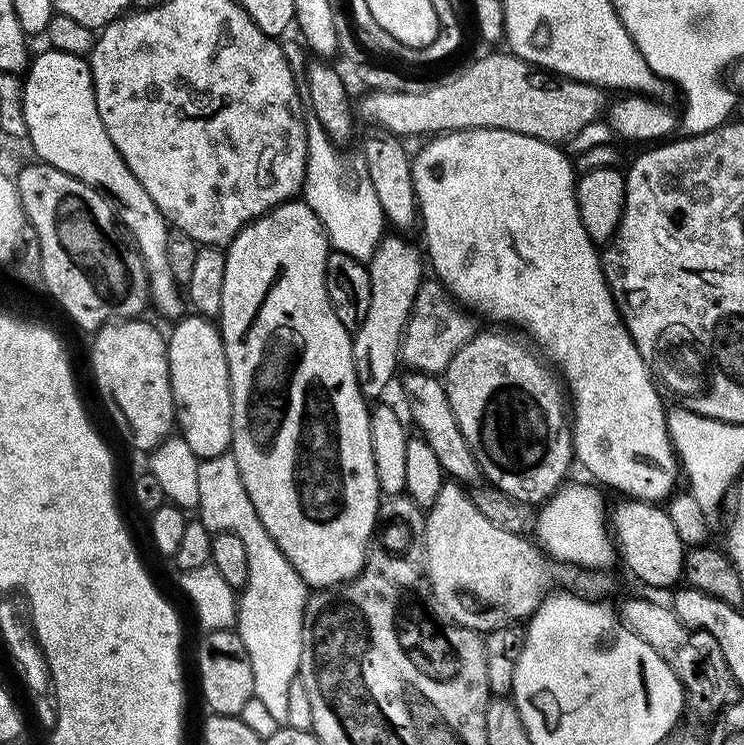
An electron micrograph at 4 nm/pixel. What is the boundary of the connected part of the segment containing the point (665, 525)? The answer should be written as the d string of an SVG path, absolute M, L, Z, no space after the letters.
M629 499L611 509L610 524L614 529L614 543L619 559L641 580L652 588L668 588L681 583L684 575L686 545L678 538L670 514L659 503Z

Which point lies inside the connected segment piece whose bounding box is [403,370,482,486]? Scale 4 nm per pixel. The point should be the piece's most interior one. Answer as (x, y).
(430, 409)

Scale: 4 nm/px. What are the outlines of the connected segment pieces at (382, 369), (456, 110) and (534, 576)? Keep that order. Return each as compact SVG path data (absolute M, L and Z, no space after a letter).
M385 235L371 260L367 261L370 274L370 310L366 310L366 319L352 338L354 370L360 383L360 392L366 398L380 396L387 390L388 383L396 372L396 364L398 368L401 361L400 337L404 335L404 328L408 325L414 298L426 279L426 264L422 259L421 249L419 252L400 236L403 235Z
M501 50L496 52L493 56L484 56L481 60L476 60L473 64L465 66L461 72L456 72L453 76L448 76L445 80L440 80L437 84L421 87L419 92L414 94L402 94L401 92L374 92L369 91L368 96L364 96L358 100L358 116L364 120L369 120L372 126L377 129L392 132L396 136L401 138L409 138L408 136L420 136L423 132L432 132L428 134L443 134L445 132L464 132L467 128L493 128L494 130L510 130L514 134L526 134L530 138L538 138L539 140L545 140L551 144L560 146L569 141L572 136L578 134L584 126L589 126L591 123L599 121L606 112L606 96L605 89L595 84L583 84L581 80L570 80L562 76L557 76L545 69L536 67L535 64L527 64L525 60L519 60L517 56L509 54L507 51Z
M446 482L431 508L427 509L424 517L424 566L431 599L440 603L441 610L448 615L447 619L487 634L527 621L544 597L553 591L554 564L527 535L510 534L510 530L494 526L494 522L478 510L475 499L463 491L467 492L459 483Z

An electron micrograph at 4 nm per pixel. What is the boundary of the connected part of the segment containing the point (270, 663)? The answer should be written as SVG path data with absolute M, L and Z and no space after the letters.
M230 454L200 460L198 466L198 518L213 532L229 532L235 534L246 546L246 566L248 581L238 596L236 609L236 633L243 642L243 648L251 664L254 677L253 697L260 700L271 713L279 726L286 725L288 720L288 693L290 683L299 675L302 652L302 622L304 607L310 595L310 589L304 579L290 566L286 554L278 550L274 538L266 534L266 526L262 526L262 518L254 510L254 502L250 502L250 494L246 494L246 486L242 486L242 474L238 474L238 462Z

